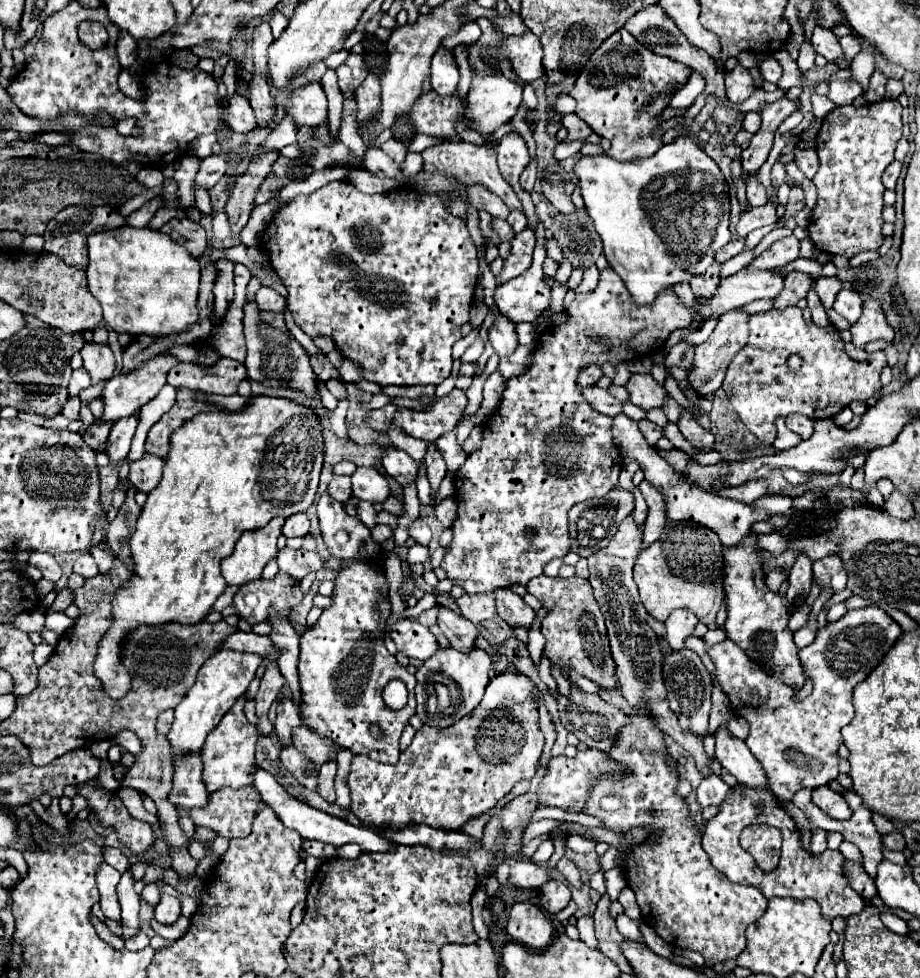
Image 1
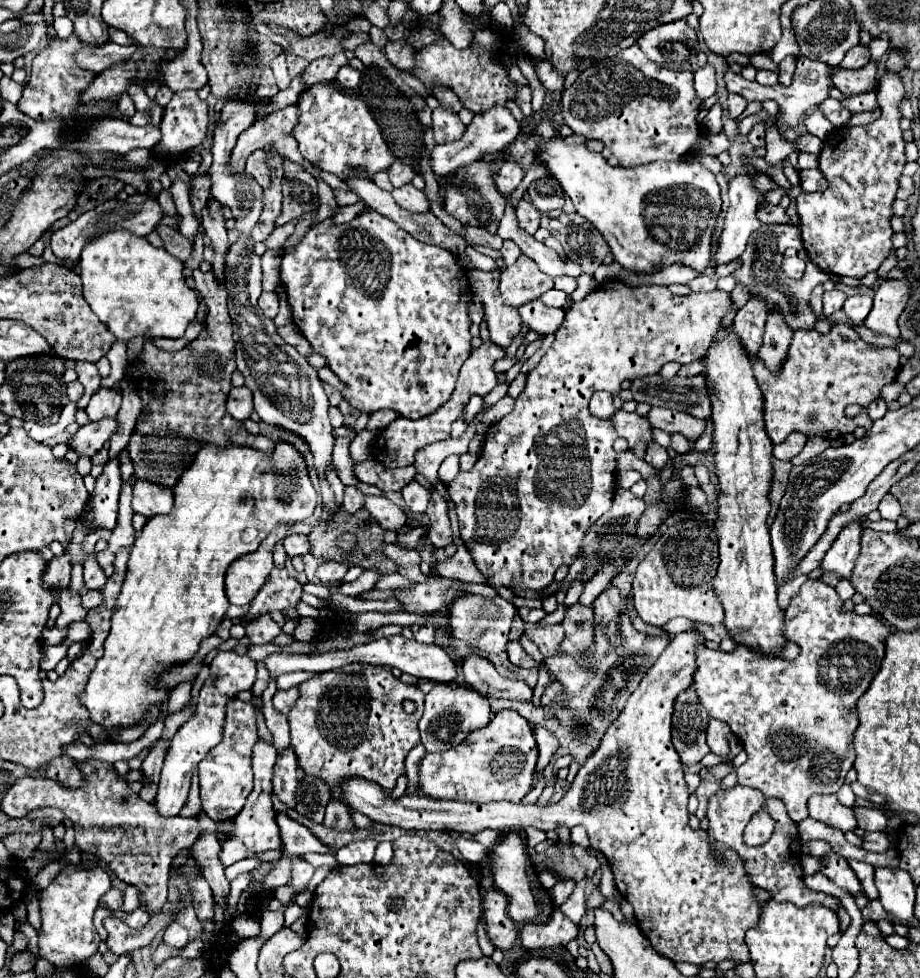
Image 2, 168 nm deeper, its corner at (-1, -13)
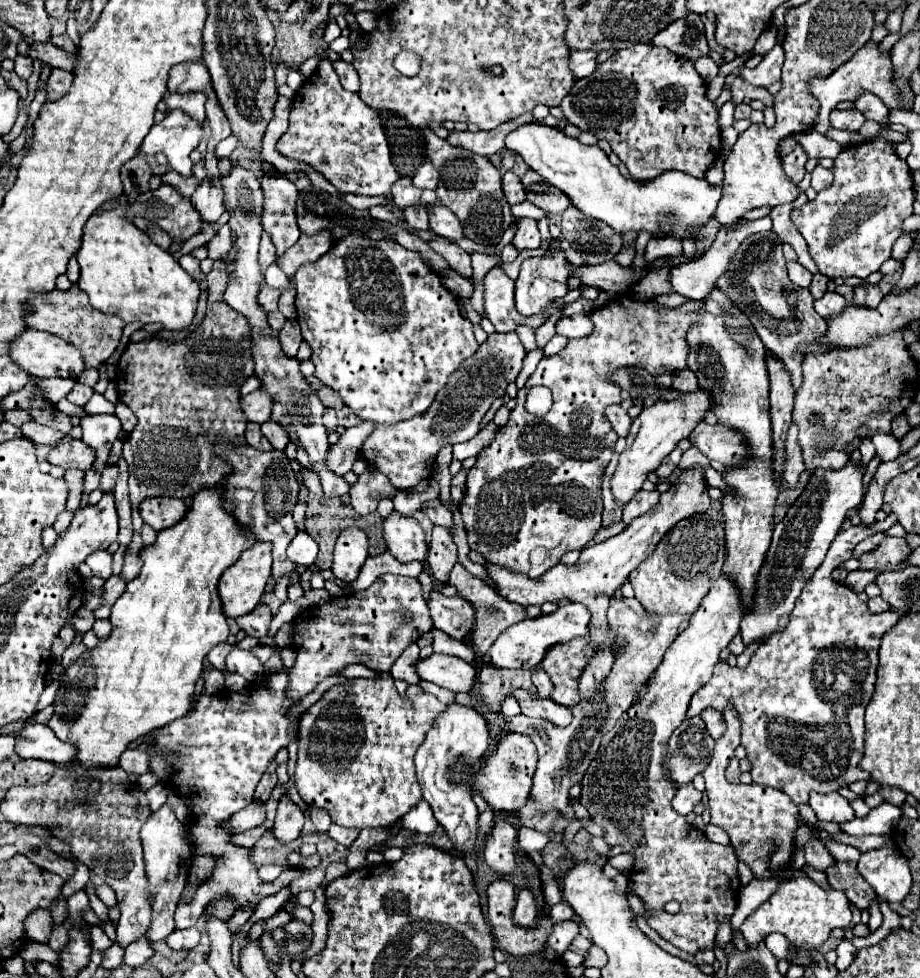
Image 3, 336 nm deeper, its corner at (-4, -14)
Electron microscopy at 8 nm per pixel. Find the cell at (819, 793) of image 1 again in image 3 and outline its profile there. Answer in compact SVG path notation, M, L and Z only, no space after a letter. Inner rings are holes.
M810 792L810 806L816 812L818 820L842 824L842 822L856 818L850 802L846 798L842 798L838 792L832 792L832 794Z

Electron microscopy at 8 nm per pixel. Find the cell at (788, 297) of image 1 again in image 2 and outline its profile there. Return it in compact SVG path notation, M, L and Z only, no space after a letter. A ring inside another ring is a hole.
M773 313L767 317L767 325L765 325L765 337L763 337L763 345L757 353L757 357L773 371L777 371L777 367L781 367L781 363L785 363L785 355L791 343L793 331L785 325L783 317L779 313Z

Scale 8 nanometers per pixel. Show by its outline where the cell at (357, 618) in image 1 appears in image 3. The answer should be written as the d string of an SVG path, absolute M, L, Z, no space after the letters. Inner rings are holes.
M378 672L378 678L374 678L374 680L370 680L370 678L344 680L336 686L332 686L328 692L324 692L324 696L302 714L300 724L298 724L300 748L298 748L298 762L296 762L296 788L298 788L298 794L302 796L302 800L306 804L316 804L320 808L330 810L332 822L346 826L346 828L362 830L366 826L392 826L398 818L402 818L420 800L420 784L416 784L416 774L414 774L414 754L420 748L420 744L424 742L424 736L426 736L428 728L432 726L432 720L440 714L440 710L444 710L444 704L438 702L432 694L426 694L420 686L408 686L408 700L410 702L404 702L402 696L398 694L390 672Z

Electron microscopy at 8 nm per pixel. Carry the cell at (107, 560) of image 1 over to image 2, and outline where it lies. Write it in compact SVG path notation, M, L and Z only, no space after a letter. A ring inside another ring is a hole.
M103 551L103 553L97 553L97 561L99 561L99 565L103 567L103 571L105 571L105 575L109 577L109 575L113 575L113 563L115 563L115 553L111 553L111 551Z

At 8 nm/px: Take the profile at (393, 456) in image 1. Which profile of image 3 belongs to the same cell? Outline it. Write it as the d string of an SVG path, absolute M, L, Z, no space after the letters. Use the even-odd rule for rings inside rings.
M434 506L434 508L424 508L422 510L434 524L438 524L438 526L446 526L446 528L452 528L452 514L450 514L450 510L446 508L446 506Z

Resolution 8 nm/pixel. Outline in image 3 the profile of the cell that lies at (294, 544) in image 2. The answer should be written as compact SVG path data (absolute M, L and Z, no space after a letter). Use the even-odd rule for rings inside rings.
M300 530L288 546L288 558L298 566L310 568L316 560L316 554L318 554L318 544L312 540L312 536L306 530Z

